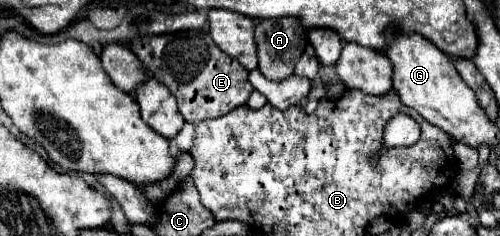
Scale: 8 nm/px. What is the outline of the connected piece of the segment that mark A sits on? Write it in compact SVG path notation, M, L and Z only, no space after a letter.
M278 17L278 19L256 19L254 25L254 41L258 47L258 69L274 79L282 81L294 73L298 59L304 55L308 45L308 31L300 25L296 17Z

